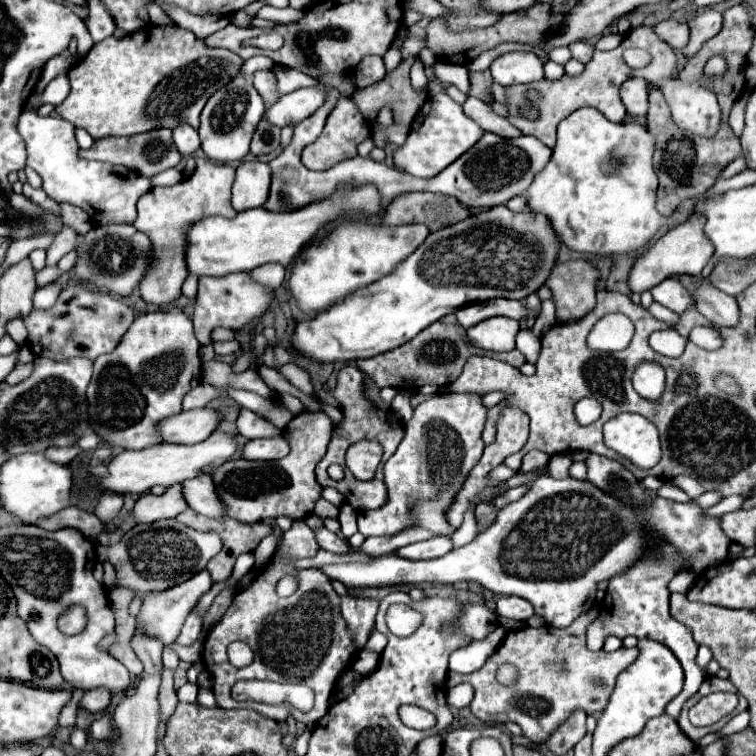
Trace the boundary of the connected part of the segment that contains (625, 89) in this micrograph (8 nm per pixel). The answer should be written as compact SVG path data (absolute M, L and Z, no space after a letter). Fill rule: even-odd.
M629 79L621 87L621 99L627 107L627 115L641 119L647 113L647 83L643 79Z

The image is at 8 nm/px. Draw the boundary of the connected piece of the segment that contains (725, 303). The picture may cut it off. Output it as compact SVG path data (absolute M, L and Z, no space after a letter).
M705 283L699 289L693 289L697 299L697 309L703 317L707 317L715 327L733 327L739 321L739 309L735 297L715 289L713 285Z

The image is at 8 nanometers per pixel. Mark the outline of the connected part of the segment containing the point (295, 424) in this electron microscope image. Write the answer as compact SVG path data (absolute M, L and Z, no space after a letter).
M299 413L289 421L283 435L289 441L289 455L279 461L247 461L229 459L225 465L213 469L211 479L217 489L217 497L225 505L229 517L251 525L263 519L275 519L287 515L291 519L303 519L313 513L313 505L319 499L321 485L315 479L315 465L327 453L333 421L325 413Z

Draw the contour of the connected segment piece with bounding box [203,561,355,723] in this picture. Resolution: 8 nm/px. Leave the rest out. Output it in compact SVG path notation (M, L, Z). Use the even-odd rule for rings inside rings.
M273 561L265 569L261 569L247 589L237 591L231 607L211 629L213 633L209 631L205 639L203 663L213 677L213 693L217 705L223 709L231 709L231 687L239 679L303 683L315 691L315 707L305 715L297 715L295 719L301 723L319 721L329 709L327 703L333 695L333 687L337 687L339 675L345 667L349 667L349 661L353 661L355 657L351 635L339 611L339 601L341 599L331 587L331 581L317 569L295 569ZM285 575L295 575L299 587L291 597L277 597L277 581ZM231 641L249 643L255 653L255 659L249 667L237 669L227 661L225 647Z

